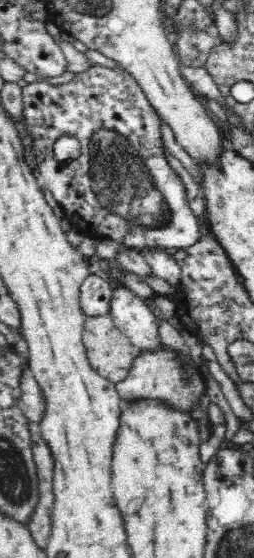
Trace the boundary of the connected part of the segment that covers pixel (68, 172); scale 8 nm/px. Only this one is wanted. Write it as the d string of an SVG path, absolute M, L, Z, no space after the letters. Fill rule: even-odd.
M94 64L86 72L80 72L68 83L58 86L44 82L32 82L21 88L21 115L26 125L26 131L29 132L33 139L34 159L36 159L36 175L37 178L46 185L48 196L52 197L66 211L66 218L72 227L82 233L86 238L109 238L124 244L126 247L141 250L154 250L175 247L175 249L188 248L191 245L198 244L205 236L199 228L199 221L193 214L187 199L185 184L182 179L173 172L171 166L165 160L163 152L161 152L162 136L160 132L160 120L157 111L150 104L145 93L139 87L136 79L127 71L118 68L106 68L99 64ZM61 135L77 136L81 144L81 155L74 160L57 161L53 157L53 143L55 139Z

